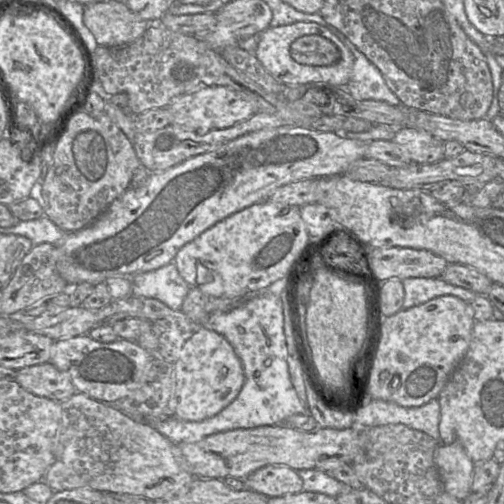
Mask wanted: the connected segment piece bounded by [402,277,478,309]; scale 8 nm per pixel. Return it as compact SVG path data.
M411 277L402 280L402 284L405 291L402 309L409 309L443 295L456 296L465 302L474 300L478 295L471 290L454 286L440 277Z

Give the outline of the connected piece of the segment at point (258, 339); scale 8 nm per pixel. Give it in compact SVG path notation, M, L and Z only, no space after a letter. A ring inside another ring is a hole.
M268 289L256 292L259 295L242 306L230 311L214 312L209 316L209 327L228 340L242 363L245 382L240 393L221 412L203 421L186 421L171 417L152 425L173 443L195 443L219 432L284 424L285 420L294 414L309 413L296 393L288 369L281 298Z

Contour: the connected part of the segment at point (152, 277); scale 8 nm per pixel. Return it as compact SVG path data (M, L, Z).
M173 262L156 270L134 274L131 282L132 295L157 299L173 310L181 310L191 287Z

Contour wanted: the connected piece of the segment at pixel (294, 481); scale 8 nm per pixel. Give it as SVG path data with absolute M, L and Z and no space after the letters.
M266 465L244 479L246 488L270 497L297 494L303 491L303 481L286 465Z

